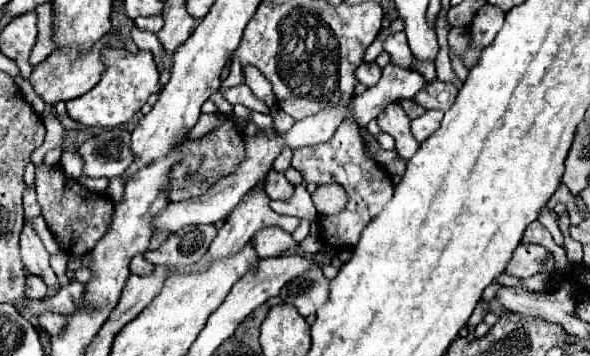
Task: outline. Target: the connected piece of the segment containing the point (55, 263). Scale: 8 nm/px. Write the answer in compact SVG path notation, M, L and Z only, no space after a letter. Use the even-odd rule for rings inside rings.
M66 254L61 255L51 255L50 256L50 265L53 271L56 273L59 284L64 287L64 285L68 285L70 281L68 281L68 277L66 277L66 269L68 257Z

